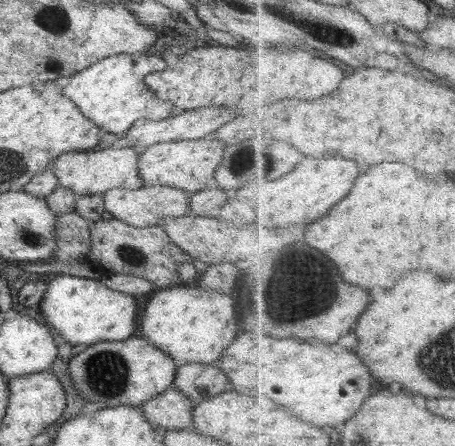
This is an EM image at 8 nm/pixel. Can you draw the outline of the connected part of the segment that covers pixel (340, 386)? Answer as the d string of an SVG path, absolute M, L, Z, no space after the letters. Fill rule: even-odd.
M241 331L233 343L229 343L229 348L219 357L218 363L219 368L225 372L227 379L229 379L230 389L235 391L243 392L243 395L269 395L273 397L275 401L283 403L285 407L291 407L295 411L297 417L301 419L307 419L311 423L319 427L327 427L327 425L339 425L339 423L347 423L356 417L356 415L363 409L365 402L374 394L373 387L375 387L375 376L371 372L370 366L365 363L365 360L359 356L359 354L352 352L350 349L345 349L335 343L331 345L330 343L324 342L323 340L318 339L275 339L275 337L269 337L269 335L257 335L257 333Z

